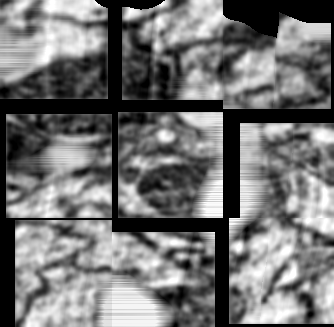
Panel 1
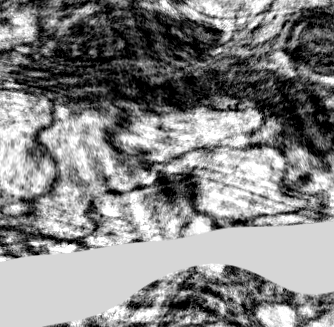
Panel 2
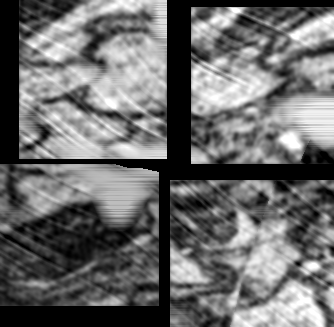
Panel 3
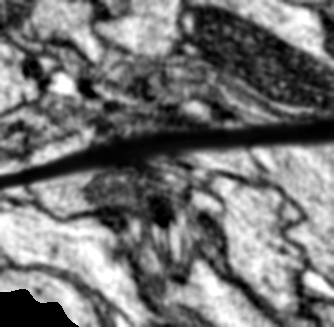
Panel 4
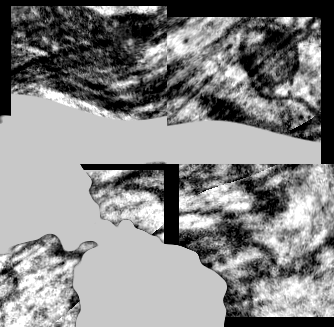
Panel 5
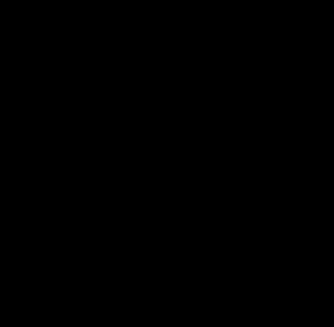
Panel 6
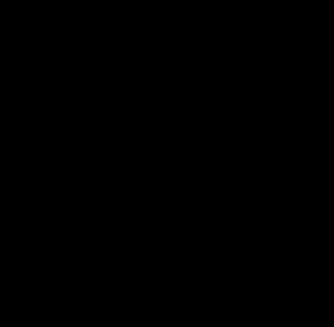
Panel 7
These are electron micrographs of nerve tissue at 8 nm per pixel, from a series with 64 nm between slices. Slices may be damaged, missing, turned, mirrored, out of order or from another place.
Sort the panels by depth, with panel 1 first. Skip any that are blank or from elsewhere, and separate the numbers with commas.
1, 4, 3, 5, 2

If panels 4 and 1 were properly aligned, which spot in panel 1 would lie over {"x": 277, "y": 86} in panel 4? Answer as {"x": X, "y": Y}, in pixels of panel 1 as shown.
{"x": 97, "y": 119}

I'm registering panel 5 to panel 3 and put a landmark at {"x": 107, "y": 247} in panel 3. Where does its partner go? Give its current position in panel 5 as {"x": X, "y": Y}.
{"x": 106, "y": 64}

